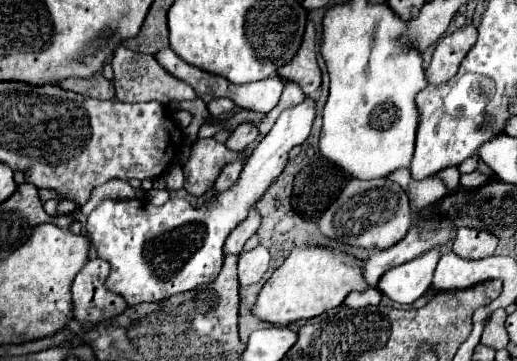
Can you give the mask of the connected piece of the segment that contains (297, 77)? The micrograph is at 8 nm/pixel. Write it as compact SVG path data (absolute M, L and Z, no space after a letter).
M307 21L305 37L301 43L301 49L295 53L293 61L289 65L283 65L279 69L279 75L287 81L295 81L305 95L315 95L321 87L321 69L317 65L317 53L315 53L315 25L313 21Z

